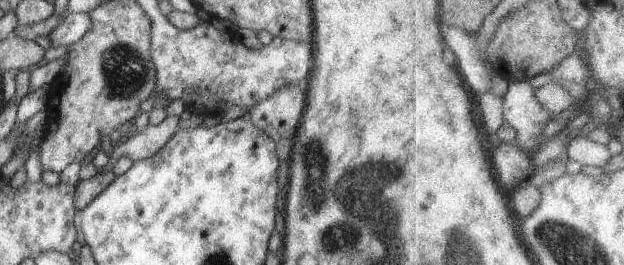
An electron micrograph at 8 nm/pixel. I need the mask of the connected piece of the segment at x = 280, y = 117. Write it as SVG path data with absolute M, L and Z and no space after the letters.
M287 85L255 104L248 116L275 143L293 138L305 109L303 85Z

